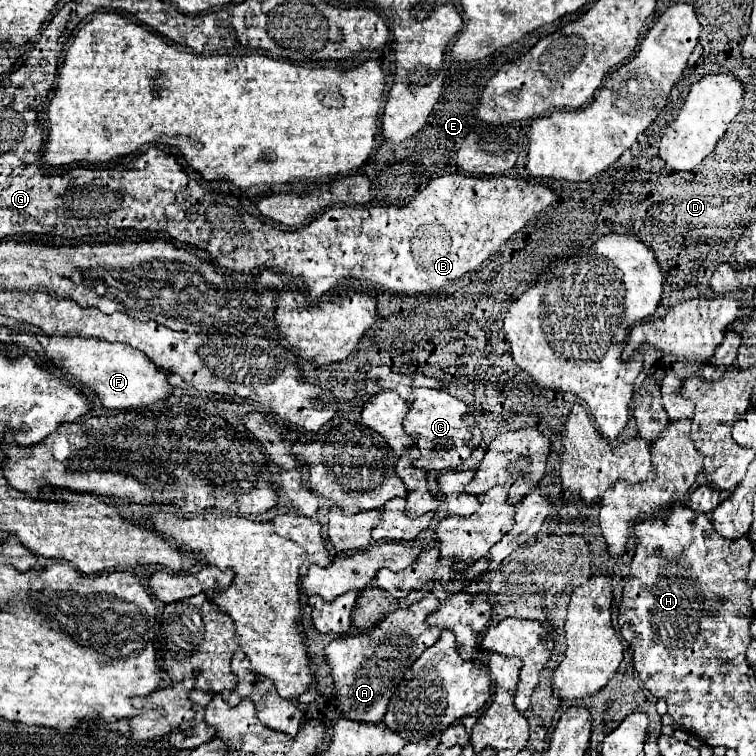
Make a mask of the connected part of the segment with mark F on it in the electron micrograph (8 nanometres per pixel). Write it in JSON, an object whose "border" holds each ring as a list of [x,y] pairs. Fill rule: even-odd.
{"border":[[[37,335],[41,341],[47,359],[55,361],[55,369],[63,373],[63,379],[79,381],[91,387],[107,409],[129,409],[155,403],[165,399],[171,393],[171,385],[167,381],[169,371],[157,367],[147,355],[139,349],[133,349],[125,343],[109,343],[87,337],[49,337]]]}

